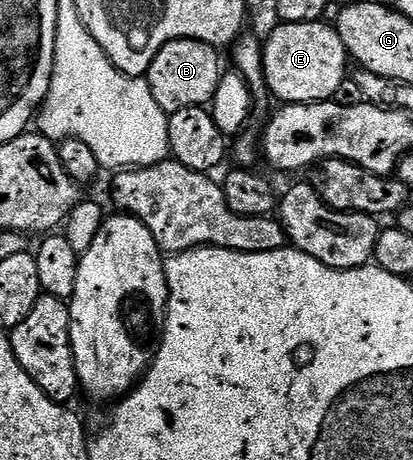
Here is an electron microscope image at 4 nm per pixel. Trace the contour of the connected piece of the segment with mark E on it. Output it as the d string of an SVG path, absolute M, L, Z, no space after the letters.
M283 22L277 23L276 32L272 32L263 41L264 45L264 82L269 93L280 99L284 104L319 104L321 102L328 102L332 100L334 90L338 90L338 86L342 86L342 82L349 75L348 64L350 65L350 57L346 46L342 46L342 38L336 32L335 27L331 23L321 22L318 24L285 24Z

